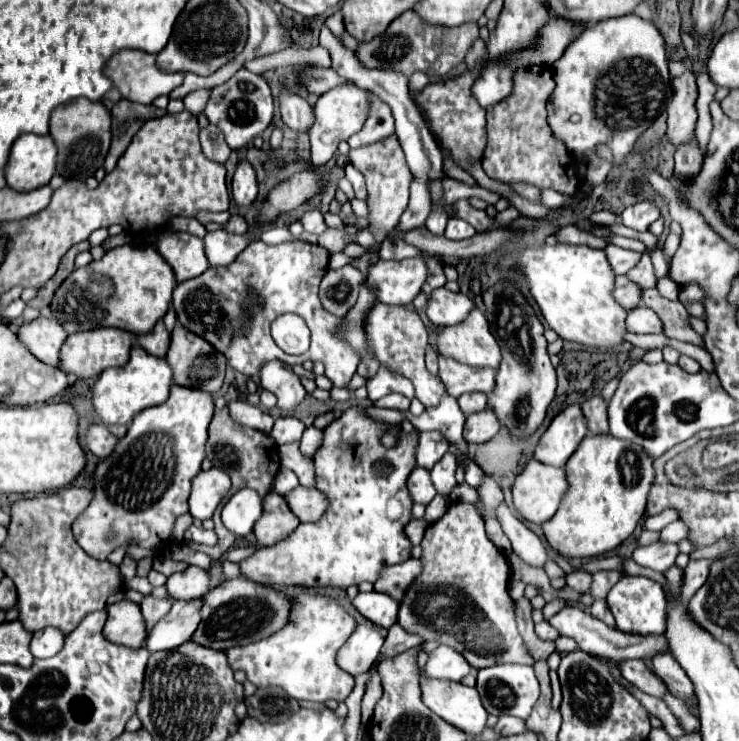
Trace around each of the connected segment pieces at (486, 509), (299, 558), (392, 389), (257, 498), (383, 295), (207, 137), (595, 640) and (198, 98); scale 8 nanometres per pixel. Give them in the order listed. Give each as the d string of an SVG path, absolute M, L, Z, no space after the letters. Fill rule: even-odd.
M487 477L487 479L485 479L485 487L481 487L479 495L481 495L483 513L485 513L485 515L495 517L495 515L493 515L493 507L495 507L497 503L501 503L501 501L503 501L503 493L501 493L499 485L497 485L491 477Z
M355 407L343 411L343 415L341 415L337 421L333 421L333 423L325 429L325 441L323 441L323 445L319 447L319 451L315 453L313 461L315 461L315 473L317 473L317 485L315 485L315 487L317 487L319 491L323 491L323 493L329 497L329 511L325 511L325 515L323 515L319 521L315 521L315 523L301 523L287 539L279 541L277 545L261 547L261 549L257 549L251 557L243 559L243 561L239 563L239 567L241 567L241 575L243 575L245 579L249 579L249 581L253 581L253 583L259 583L259 585L265 585L265 587L273 587L273 585L285 583L285 585L307 585L307 587L329 587L329 585L331 585L331 587L347 589L349 585L359 585L361 581L371 581L371 583L375 583L375 581L377 581L377 575L379 575L379 571L381 571L383 567L393 565L393 563L403 563L403 561L409 557L409 553L411 553L411 543L409 543L409 539L407 539L407 535L405 535L405 525L411 521L411 505L413 505L413 503L411 503L411 499L409 499L409 491L407 491L405 483L407 483L409 473L411 473L413 467L415 467L415 463L413 463L413 443L417 443L417 431L413 431L411 435L401 433L399 443L397 443L393 449L387 449L387 447L383 447L383 445L379 443L379 435L381 435L385 429L387 429L385 423L377 423L377 421L369 419L363 409L355 409Z
M381 365L377 375L373 375L367 381L367 389L369 389L369 399L371 401L377 401L377 399L381 399L389 393L403 393L409 399L415 397L415 391L413 391L413 385L409 383L409 379L405 379L403 375L387 369L385 365Z
M249 487L239 489L223 507L221 513L223 525L237 537L249 535L257 519L263 515L263 501L265 497L259 495L257 491Z
M423 257L403 261L379 261L369 269L369 289L387 305L411 303L427 279Z
M209 123L209 127L205 127L205 129L201 129L201 147L209 159L219 161L219 163L225 163L231 155L231 147L225 143L221 129L213 123Z
M567 605L563 611L559 611L557 615L553 615L549 619L549 623L561 635L567 635L567 637L575 639L581 651L591 653L591 655L599 655L599 657L605 657L605 659L611 659L611 661L617 661L617 663L627 661L627 659L641 659L641 661L643 659L653 659L655 655L669 651L669 641L667 641L665 635L635 635L635 633L625 633L625 631L619 631L617 627L607 627L605 623L597 621L587 611L583 611L579 607L571 607L571 605Z
M197 89L193 93L189 93L183 103L185 103L185 109L187 111L193 111L195 115L199 115L203 109L205 109L205 103L209 101L209 95L211 95L211 89Z

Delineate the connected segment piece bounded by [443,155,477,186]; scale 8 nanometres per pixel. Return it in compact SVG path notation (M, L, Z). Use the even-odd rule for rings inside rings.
M443 156L443 171L446 176L463 181L471 186L476 186L476 181L469 173L462 170L461 167L456 165L451 158Z

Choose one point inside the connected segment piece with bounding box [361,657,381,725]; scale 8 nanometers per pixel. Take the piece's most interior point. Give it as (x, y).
(373, 692)

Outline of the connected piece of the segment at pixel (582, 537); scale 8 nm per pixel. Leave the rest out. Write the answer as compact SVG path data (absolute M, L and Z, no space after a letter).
M587 433L587 437L579 443L577 451L569 457L565 473L569 479L569 495L565 497L565 503L561 503L561 507L557 509L557 515L543 523L543 533L549 545L565 557L595 557L619 547L635 531L639 519L645 513L647 497L655 481L653 457L633 441L617 439L609 433Z

